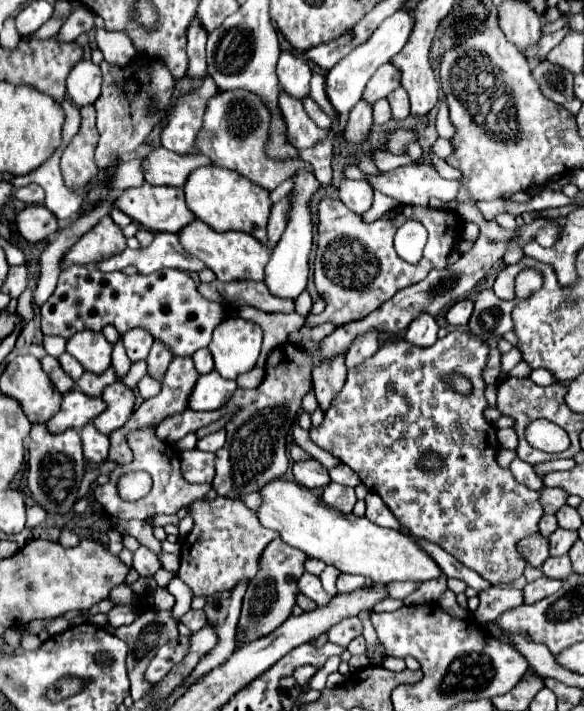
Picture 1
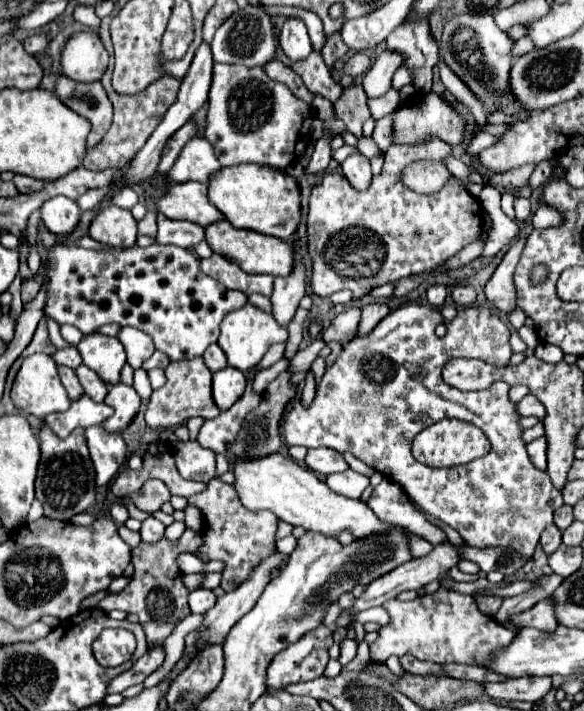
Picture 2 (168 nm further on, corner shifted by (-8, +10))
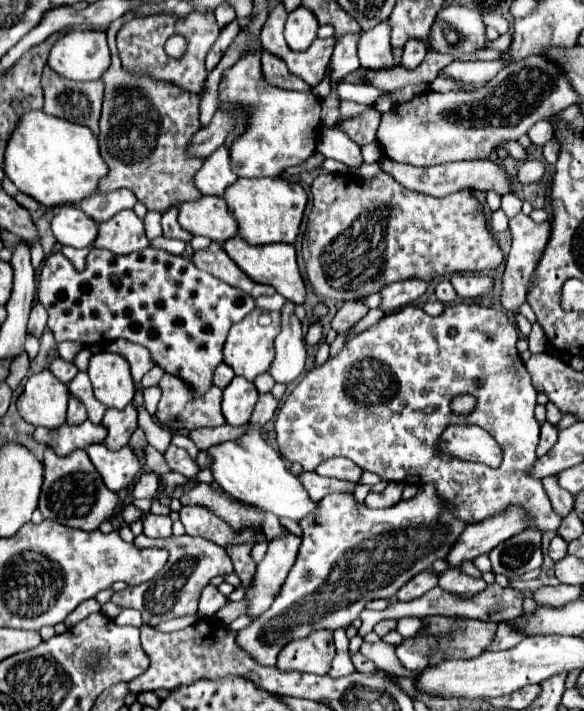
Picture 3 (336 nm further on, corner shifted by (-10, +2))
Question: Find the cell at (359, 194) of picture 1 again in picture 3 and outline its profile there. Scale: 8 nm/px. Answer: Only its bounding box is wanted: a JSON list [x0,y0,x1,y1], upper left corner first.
[318,128,364,168]

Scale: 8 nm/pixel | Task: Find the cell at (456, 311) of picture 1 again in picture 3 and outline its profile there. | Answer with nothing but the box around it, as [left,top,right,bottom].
[450,274,494,300]

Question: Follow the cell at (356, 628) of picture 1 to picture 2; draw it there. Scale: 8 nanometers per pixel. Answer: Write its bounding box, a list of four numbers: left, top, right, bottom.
[356,608,390,626]

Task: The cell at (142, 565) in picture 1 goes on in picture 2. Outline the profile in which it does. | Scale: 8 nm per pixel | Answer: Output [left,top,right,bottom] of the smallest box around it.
[140,516,166,544]

